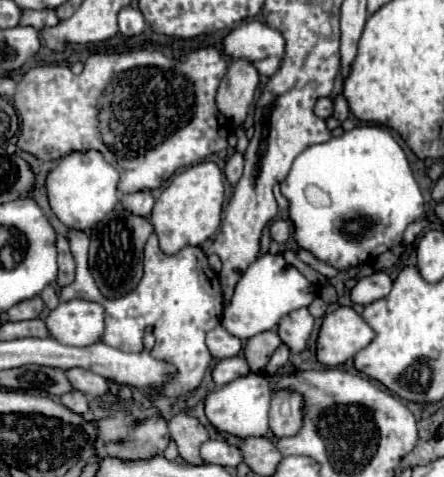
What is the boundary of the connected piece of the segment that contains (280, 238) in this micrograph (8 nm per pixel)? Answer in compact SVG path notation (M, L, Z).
M275 220L271 226L271 236L277 242L287 242L291 236L291 222L289 220Z

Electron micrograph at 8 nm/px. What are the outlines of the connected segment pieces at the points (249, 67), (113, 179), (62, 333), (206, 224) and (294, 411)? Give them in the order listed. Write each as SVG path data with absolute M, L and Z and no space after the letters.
M245 58L231 60L219 84L217 106L227 118L233 120L235 126L245 122L247 110L249 110L249 104L253 102L257 86L259 86L257 68Z
M95 150L89 152L71 152L69 156L61 158L61 162L47 174L47 194L49 204L55 216L67 226L77 230L93 228L115 204L119 202L119 170Z
M87 300L61 302L45 320L49 334L67 346L97 344L105 328L105 312L101 304Z
M199 162L175 174L175 178L157 198L151 214L151 224L155 226L163 252L175 254L189 244L201 246L209 236L213 236L221 224L223 200L225 200L223 172L215 162Z
M291 390L271 392L269 428L277 438L295 436L303 426L303 396Z

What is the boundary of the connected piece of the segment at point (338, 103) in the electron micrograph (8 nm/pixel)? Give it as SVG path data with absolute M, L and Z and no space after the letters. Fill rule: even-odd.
M339 94L339 96L335 98L335 112L333 112L333 116L335 116L339 122L343 122L345 118L349 118L349 102L347 102L347 98L345 98L343 94Z

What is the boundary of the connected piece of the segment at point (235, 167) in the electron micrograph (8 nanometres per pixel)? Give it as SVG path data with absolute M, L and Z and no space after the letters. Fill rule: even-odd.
M235 152L235 154L231 156L231 160L227 162L227 166L225 166L225 176L227 176L227 180L229 180L231 184L237 184L239 176L243 176L243 154L241 154L241 152Z

